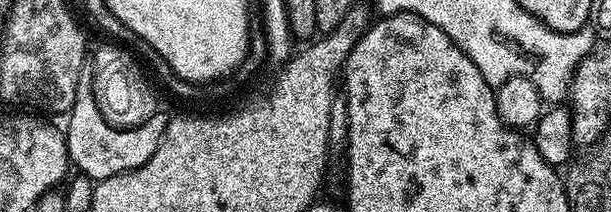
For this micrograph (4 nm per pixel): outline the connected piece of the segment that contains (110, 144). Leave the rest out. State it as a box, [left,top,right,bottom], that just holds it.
[65,78,170,182]

